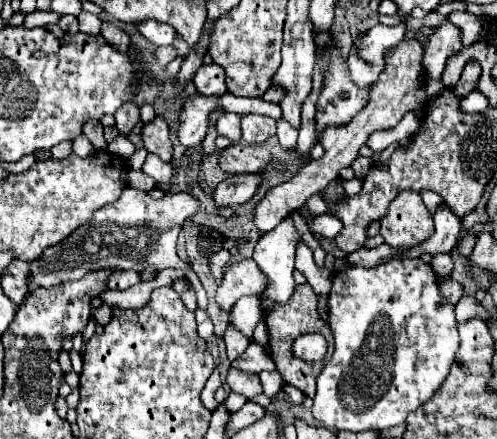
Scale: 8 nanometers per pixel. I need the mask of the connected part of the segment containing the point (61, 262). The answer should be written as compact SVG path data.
M128 186L114 204L108 204L106 208L94 212L88 224L84 224L74 234L70 234L62 244L48 248L40 258L30 262L30 284L32 288L50 288L66 280L80 280L86 272L104 270L104 268L136 270L136 272L142 272L144 268L154 268L158 272L164 268L190 268L176 256L176 240L184 222L196 216L198 210L200 210L200 200L190 192L168 192L162 198L154 200L146 192Z

